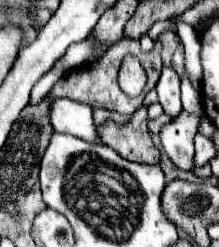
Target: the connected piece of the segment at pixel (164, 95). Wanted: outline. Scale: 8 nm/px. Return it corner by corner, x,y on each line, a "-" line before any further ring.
163,68
161,78
157,82
157,92
159,92
159,102
163,106
163,110
175,118
175,114
181,112
181,92
179,92
179,76
173,68

